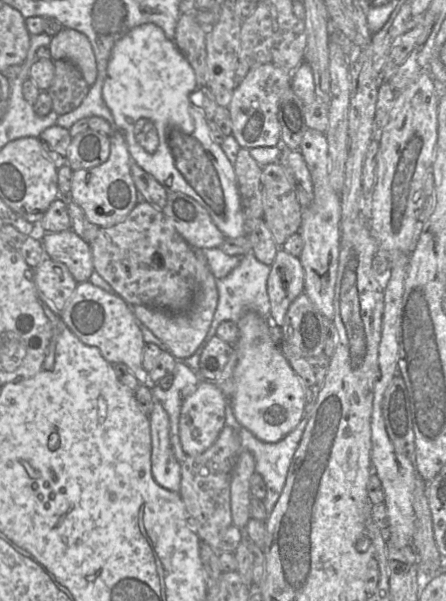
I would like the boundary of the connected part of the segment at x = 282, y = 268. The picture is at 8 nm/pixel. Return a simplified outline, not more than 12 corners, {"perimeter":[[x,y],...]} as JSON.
{"perimeter":[[281,247],[271,264],[269,319],[281,327],[304,292],[299,258]]}

